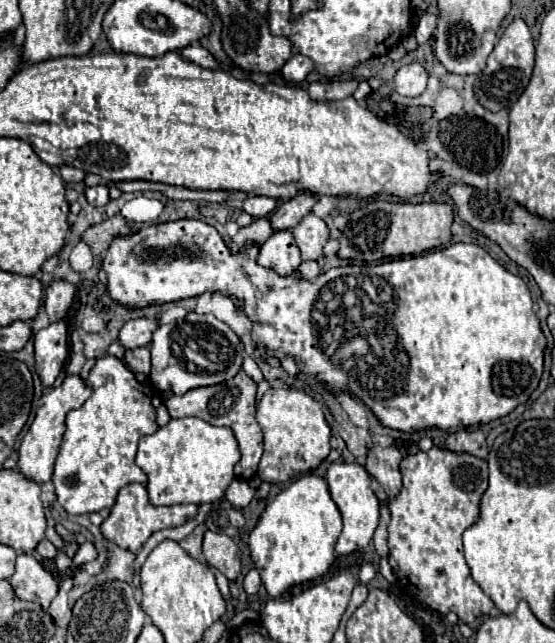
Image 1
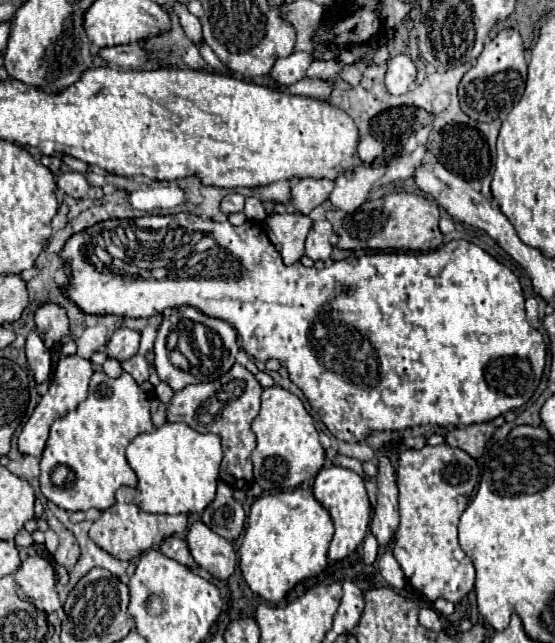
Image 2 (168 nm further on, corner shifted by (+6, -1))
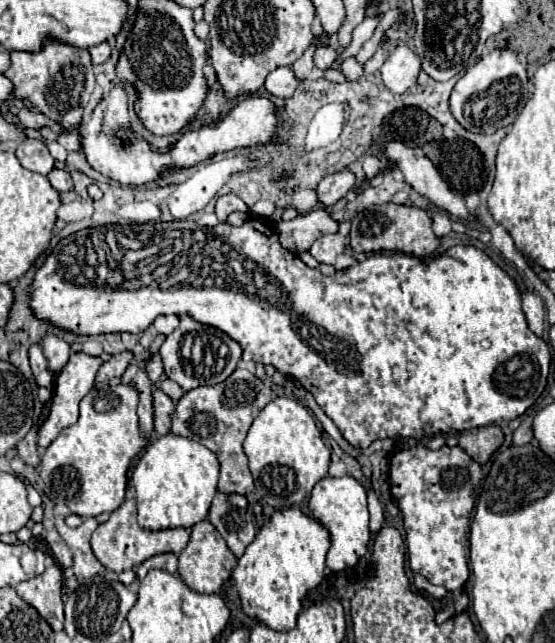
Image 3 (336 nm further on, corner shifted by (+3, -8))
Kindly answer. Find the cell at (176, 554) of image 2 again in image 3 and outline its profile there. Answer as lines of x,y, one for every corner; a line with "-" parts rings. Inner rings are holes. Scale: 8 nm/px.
160,553
160,555
154,555
154,557
146,559
138,567
138,579
142,579
150,569
164,569
168,573
176,573
178,571
178,555
174,555
174,553

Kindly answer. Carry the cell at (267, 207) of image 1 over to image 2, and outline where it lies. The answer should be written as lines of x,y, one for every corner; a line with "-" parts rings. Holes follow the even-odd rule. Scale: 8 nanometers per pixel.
233,192
233,194
227,194
223,200
221,200
221,212
223,214
231,214
231,212
243,212
243,204
245,204
245,196

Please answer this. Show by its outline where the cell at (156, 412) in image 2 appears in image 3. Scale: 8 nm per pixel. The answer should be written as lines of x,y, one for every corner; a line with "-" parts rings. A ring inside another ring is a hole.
160,389
154,391
154,431
158,437
170,431
170,417
174,413
174,403

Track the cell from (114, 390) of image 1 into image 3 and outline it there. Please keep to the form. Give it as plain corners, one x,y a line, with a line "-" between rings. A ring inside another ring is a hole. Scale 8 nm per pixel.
116,385
116,387
100,387
92,389
80,403
80,419
72,427
66,427
46,449
40,463
40,479
44,481
44,493
54,505
66,505
74,515
80,517
96,517
106,511
116,511
126,495
128,485
128,469
130,461
142,453
142,449
150,443
146,435
140,431
138,415
138,391
134,385

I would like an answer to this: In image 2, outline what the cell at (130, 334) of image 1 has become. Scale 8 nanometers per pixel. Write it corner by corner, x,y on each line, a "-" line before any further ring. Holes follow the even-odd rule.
119,328
113,332
109,344
107,344
107,356
115,358
119,362
129,360
139,350
139,332
129,328

